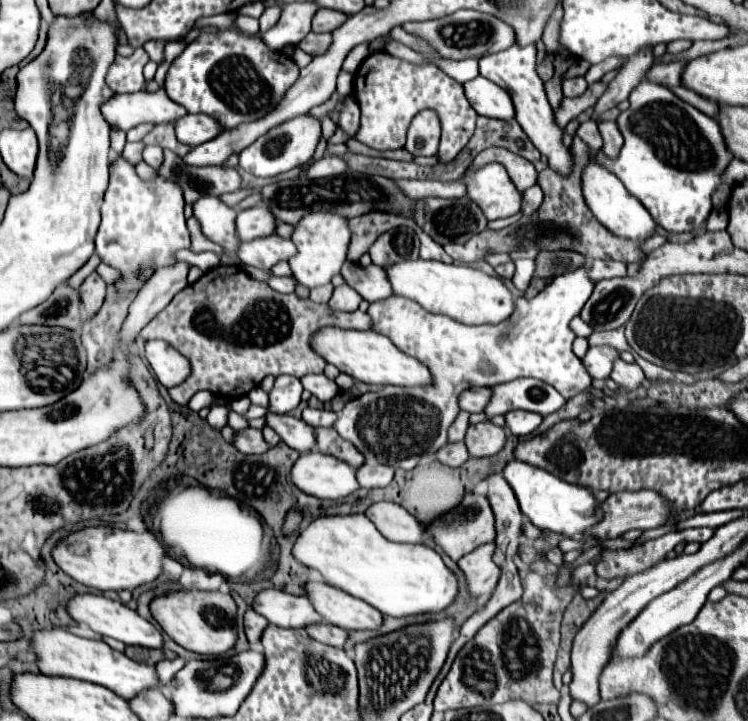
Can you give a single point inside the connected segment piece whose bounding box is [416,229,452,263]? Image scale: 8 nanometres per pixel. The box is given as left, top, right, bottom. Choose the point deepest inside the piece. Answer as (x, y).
(429, 250)

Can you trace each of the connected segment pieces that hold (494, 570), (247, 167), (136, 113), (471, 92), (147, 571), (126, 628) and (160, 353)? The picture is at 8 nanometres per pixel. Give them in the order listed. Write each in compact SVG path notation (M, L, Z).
M494 541L476 547L476 551L470 551L464 555L458 565L466 573L466 581L470 591L476 597L484 597L500 579L500 567L492 563L492 551L494 551Z
M300 115L292 121L284 121L282 125L270 129L264 133L256 143L248 145L240 153L240 169L256 175L256 177L276 177L280 173L286 173L302 163L306 163L320 139L320 119L312 119L308 115Z
M144 89L136 93L116 93L100 109L108 125L120 131L128 131L142 123L172 123L186 115L186 109L168 99L164 89L154 93Z
M476 77L464 83L464 87L466 87L466 97L478 115L502 121L510 121L516 117L512 97L506 93L506 89L498 87L486 77Z
M86 527L82 531L72 533L66 537L58 547L52 551L54 561L78 583L98 589L98 591L122 591L122 589L136 589L140 585L156 581L164 571L164 557L166 549L160 539L152 531L136 533L128 529L116 527Z
M76 595L70 603L68 603L68 611L70 615L78 621L78 623L86 623L92 631L106 635L106 637L114 637L126 645L140 645L140 647L152 647L152 649L162 649L164 647L164 639L162 639L162 631L156 629L150 621L146 621L144 617L138 615L138 611L126 607L120 601L112 601L104 595Z
M148 341L144 347L144 357L150 363L156 379L166 387L176 387L190 375L190 363L176 349L164 341Z

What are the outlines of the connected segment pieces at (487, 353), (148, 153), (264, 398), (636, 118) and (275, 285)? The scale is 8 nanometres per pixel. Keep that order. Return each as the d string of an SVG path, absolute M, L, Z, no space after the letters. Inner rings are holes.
M584 263L574 271L554 277L552 283L532 299L518 297L514 315L498 325L464 325L464 323L454 321L452 317L428 313L428 311L424 311L424 307L420 307L418 303L414 303L412 299L406 299L406 297L398 297L398 299L392 297L386 301L372 303L368 309L368 315L374 321L372 329L376 333L384 333L386 337L390 337L400 351L406 351L408 355L422 361L432 371L434 385L432 387L392 387L392 385L388 385L376 393L366 393L358 399L352 399L344 405L342 413L338 415L334 429L338 431L340 437L350 441L366 457L368 463L382 463L382 465L398 467L402 459L424 455L424 451L428 449L432 439L434 439L434 453L446 445L448 427L454 423L456 415L460 413L460 405L458 405L460 391L466 391L472 385L493 387L506 383L506 381L512 381L512 379L518 379L518 377L534 377L534 379L540 379L540 381L552 385L566 399L578 395L580 391L586 391L590 387L592 377L588 375L586 367L572 351L572 343L574 343L576 335L570 329L570 321L576 315L580 315L584 303L588 301L588 297L594 291L594 281L588 275L588 265L590 263Z
M154 145L154 147L144 147L144 161L146 161L152 169L158 171L160 163L164 161L164 153L162 153L162 149L160 149L158 145Z
M261 387L253 388L250 393L248 393L248 397L252 404L261 405L263 407L268 407L268 394L263 391Z
M646 77L628 101L630 109L618 117L624 135L620 153L610 159L600 151L592 157L594 163L612 171L666 231L694 233L702 229L712 211L712 195L724 183L724 171L732 161L718 121Z
M272 274L268 285L280 293L292 293L295 291L296 281L290 277L277 277Z

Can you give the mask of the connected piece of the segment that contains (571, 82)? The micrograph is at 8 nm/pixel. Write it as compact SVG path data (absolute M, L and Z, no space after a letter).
M576 77L576 79L566 79L566 81L562 81L564 97L580 97L586 89L588 89L588 85L586 85L584 77Z

